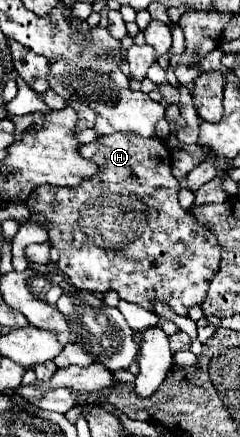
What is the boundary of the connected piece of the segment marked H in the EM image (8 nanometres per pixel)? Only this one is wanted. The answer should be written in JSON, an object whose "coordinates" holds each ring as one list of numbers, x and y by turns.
{"coordinates":[[113,133,113,135,101,135,97,137,93,143,87,145,79,145,79,155,93,161,99,167,99,173,91,179,83,179,79,185,75,187,53,187,53,185,41,185,33,191,33,195,25,201,25,205,31,211,31,223,39,223,43,227,47,227,49,231,49,241,51,245,59,251,59,269,69,277,71,285,75,285,81,291,99,291,99,293,107,293,109,289,117,291,121,299,141,305,145,309,151,309,153,301,161,299,165,301,173,311,177,311,177,315,187,315,189,307,199,305,209,289,209,281,211,277,217,273,219,269,219,247,217,247,217,239,213,239,211,231,201,229,201,225,179,205,177,201,177,193,179,193,179,181,173,177,171,173,171,151,169,147,161,141,161,139,145,139,141,135,133,135,133,133]]}

